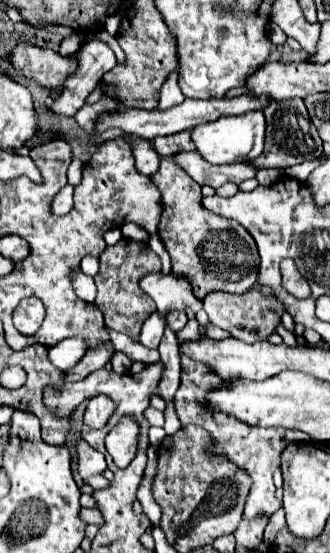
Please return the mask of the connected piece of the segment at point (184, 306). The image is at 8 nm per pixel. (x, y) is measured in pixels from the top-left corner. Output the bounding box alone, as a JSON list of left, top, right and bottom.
[139,271,202,317]

